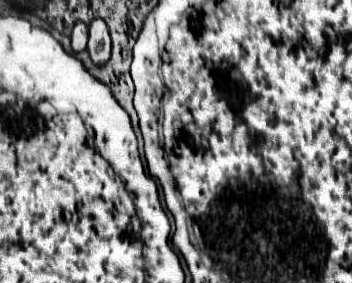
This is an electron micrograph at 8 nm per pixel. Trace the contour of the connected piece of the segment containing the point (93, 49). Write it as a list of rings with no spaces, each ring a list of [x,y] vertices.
[[[96,18],[90,22],[90,38],[88,38],[88,54],[92,64],[104,66],[110,60],[110,34],[104,20]]]

